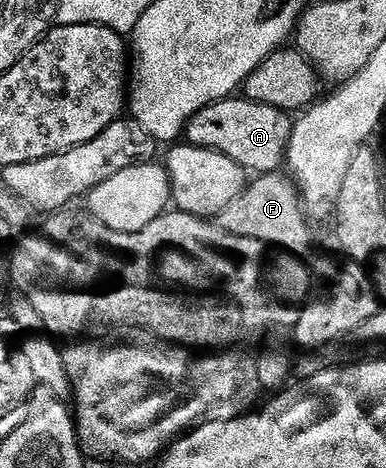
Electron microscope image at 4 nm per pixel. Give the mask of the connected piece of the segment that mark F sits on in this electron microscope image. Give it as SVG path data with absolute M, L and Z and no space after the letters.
M280 170L258 174L254 179L257 179L254 183L253 180L246 182L239 197L235 197L225 209L218 212L218 224L233 235L250 236L274 249L291 251L298 257L305 257L313 247L313 231L305 220L307 207L296 182Z

